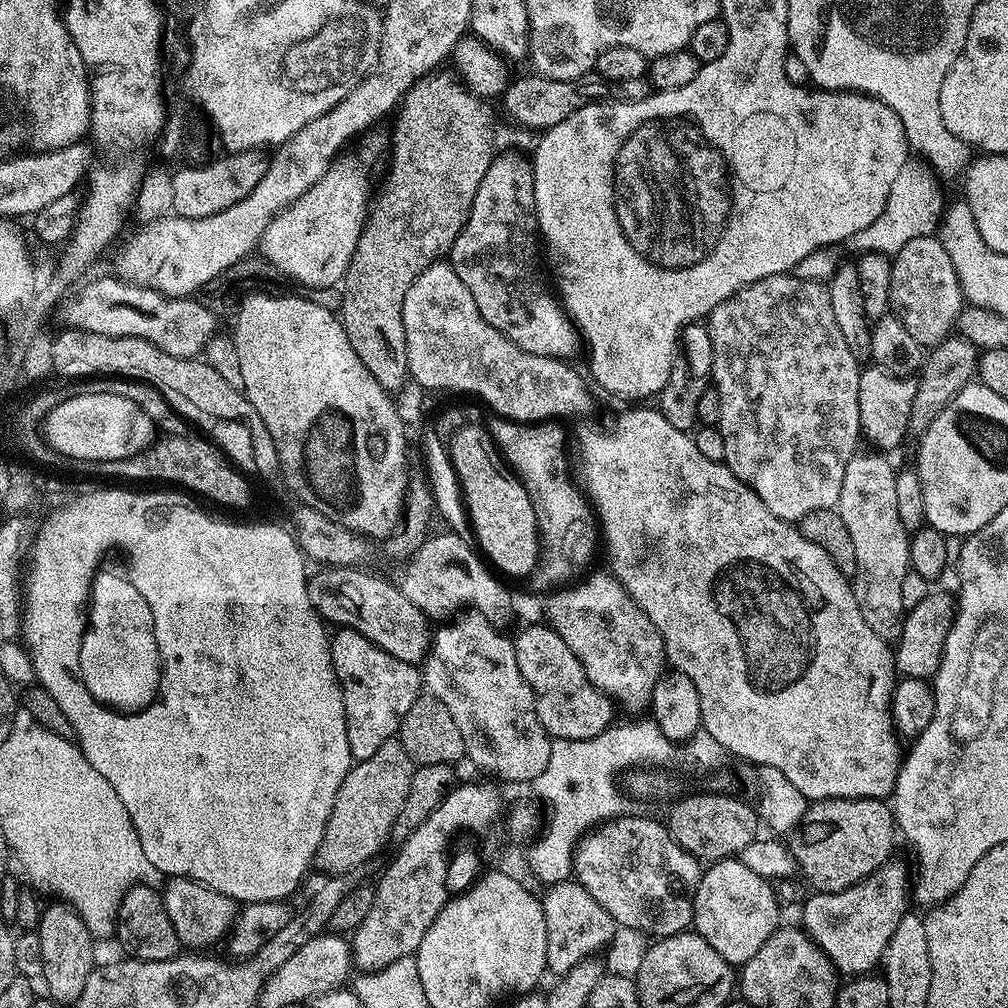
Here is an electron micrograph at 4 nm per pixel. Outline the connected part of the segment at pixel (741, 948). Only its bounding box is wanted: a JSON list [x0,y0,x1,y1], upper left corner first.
[692,858,781,965]

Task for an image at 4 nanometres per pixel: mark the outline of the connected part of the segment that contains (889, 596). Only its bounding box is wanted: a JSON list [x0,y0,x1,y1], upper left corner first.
[838,452,910,642]

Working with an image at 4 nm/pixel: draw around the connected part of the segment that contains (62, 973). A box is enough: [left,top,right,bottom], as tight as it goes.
[38,902,94,1005]

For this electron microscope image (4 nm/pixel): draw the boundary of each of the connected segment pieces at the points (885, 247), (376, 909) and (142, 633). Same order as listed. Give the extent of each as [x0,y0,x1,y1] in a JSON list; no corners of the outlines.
[[850,158,946,256],[350,784,504,973],[79,570,160,714]]

